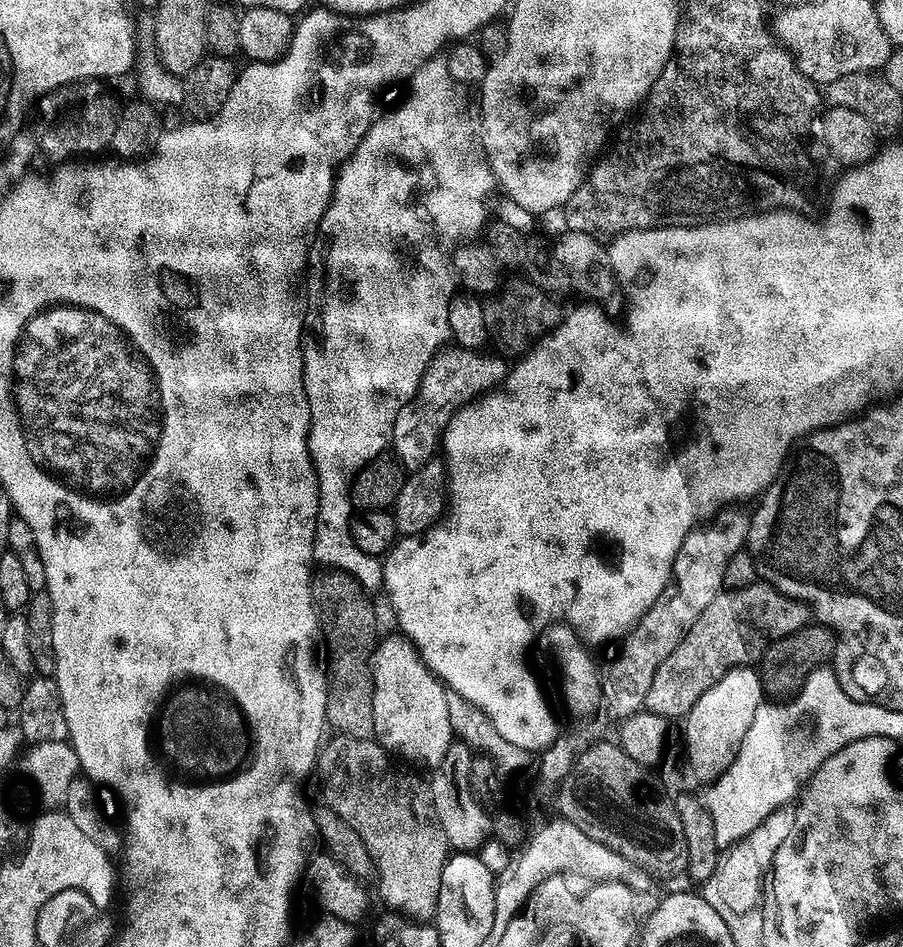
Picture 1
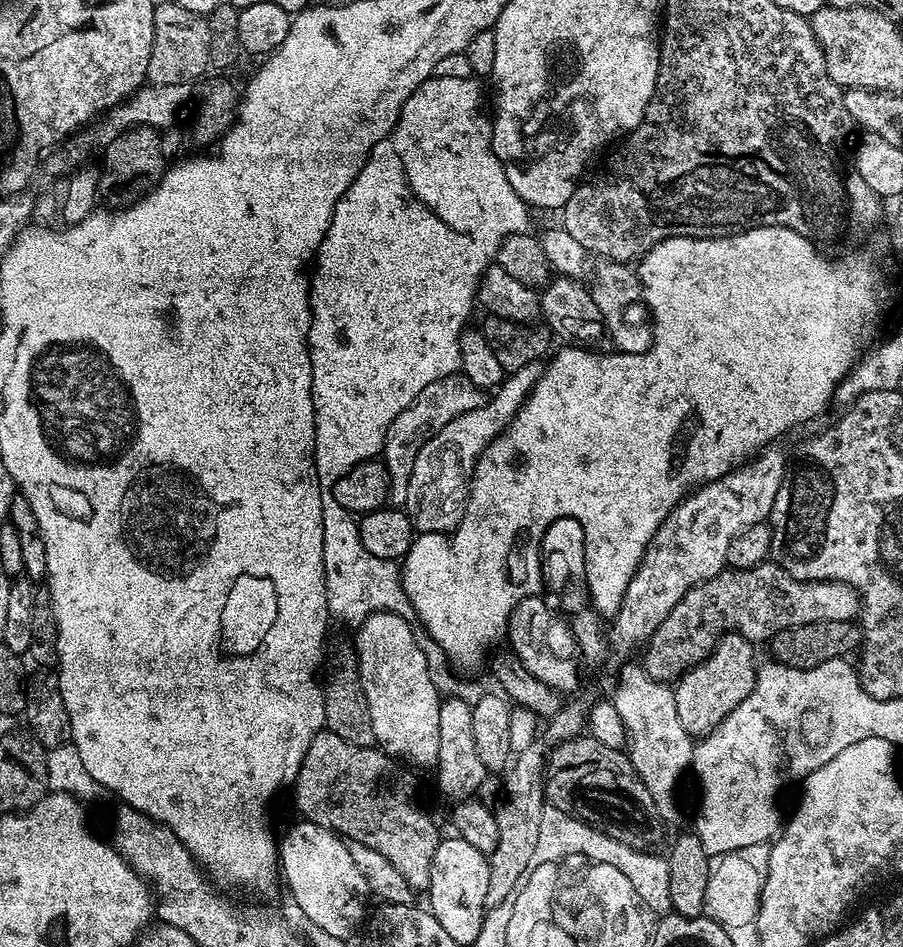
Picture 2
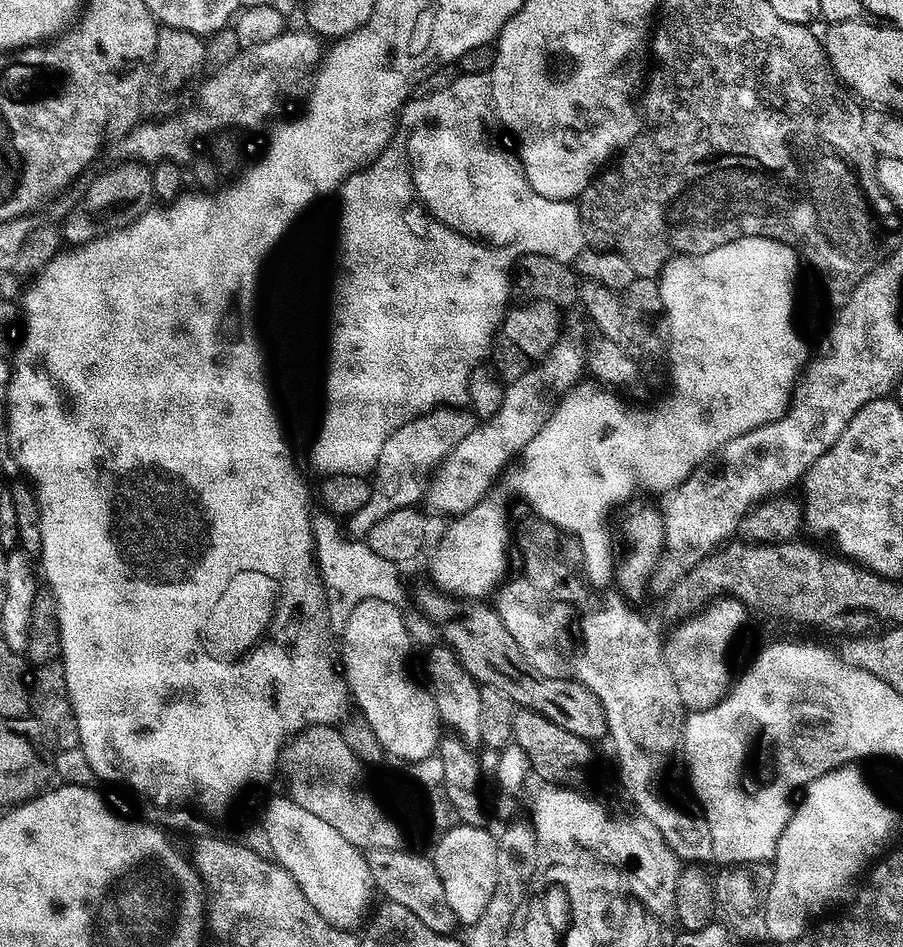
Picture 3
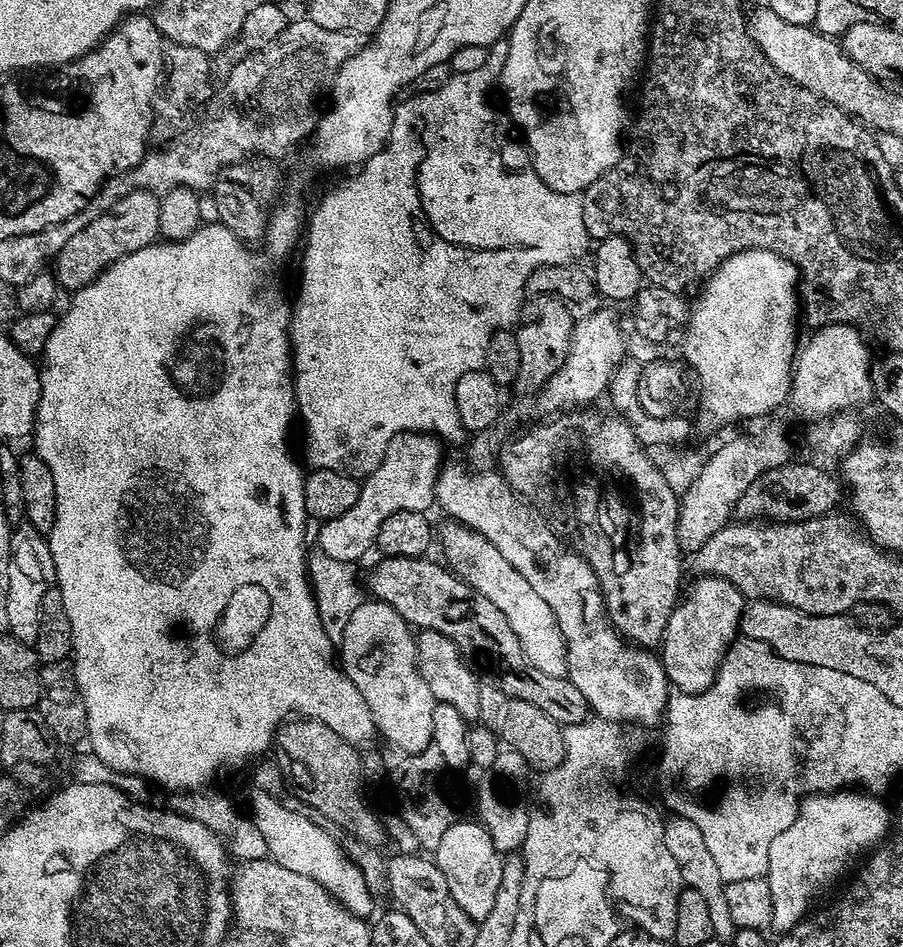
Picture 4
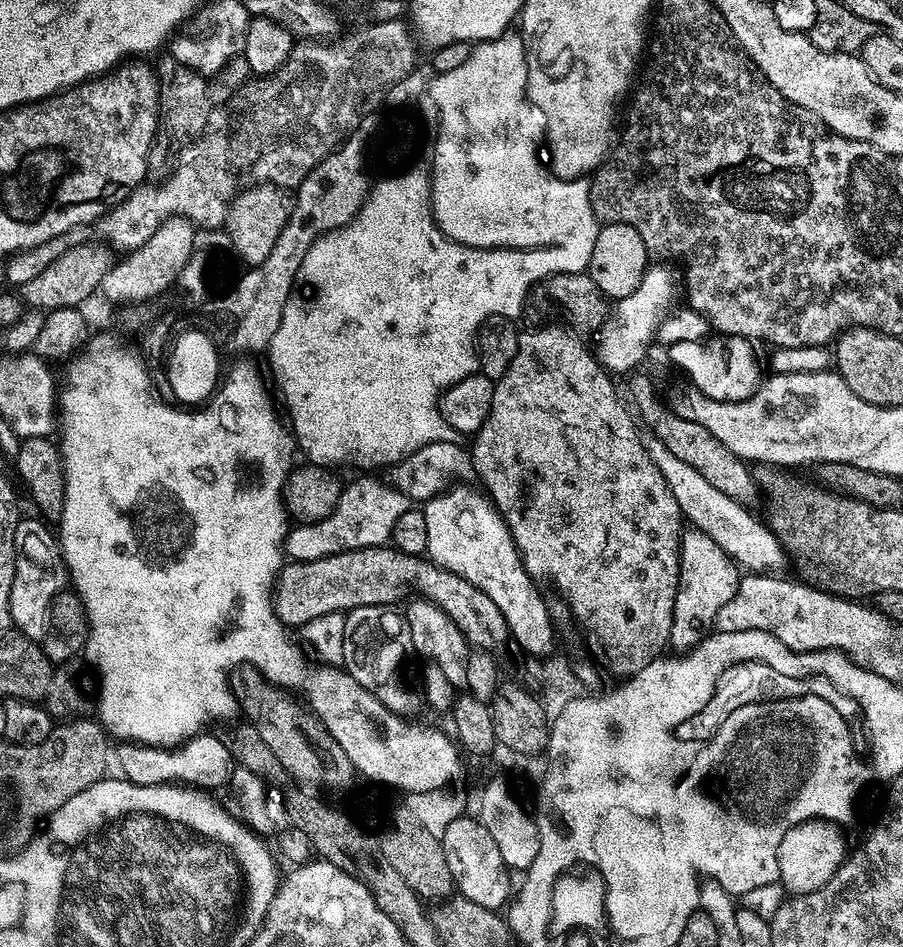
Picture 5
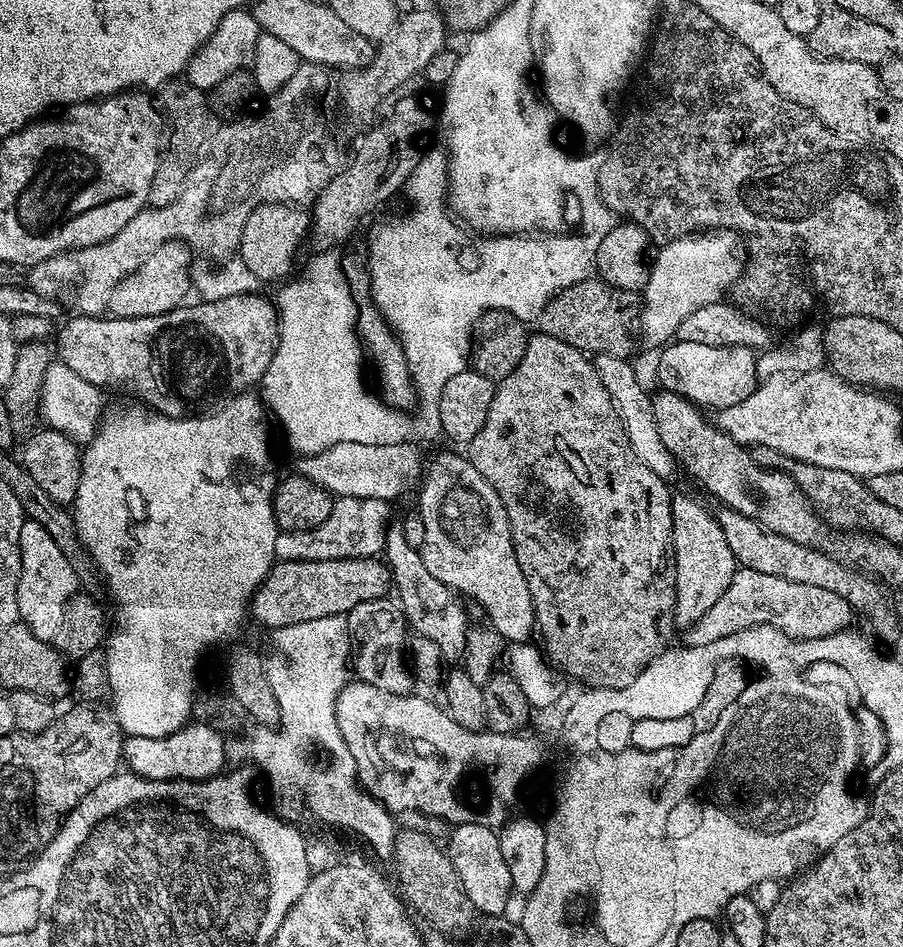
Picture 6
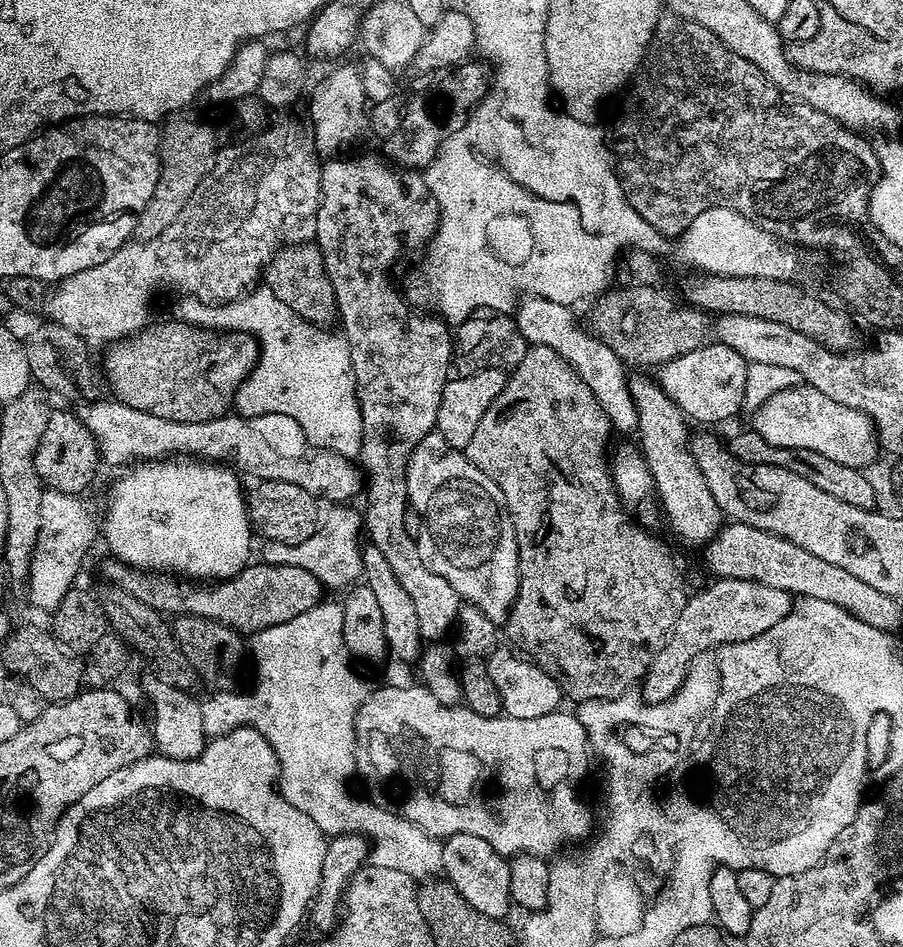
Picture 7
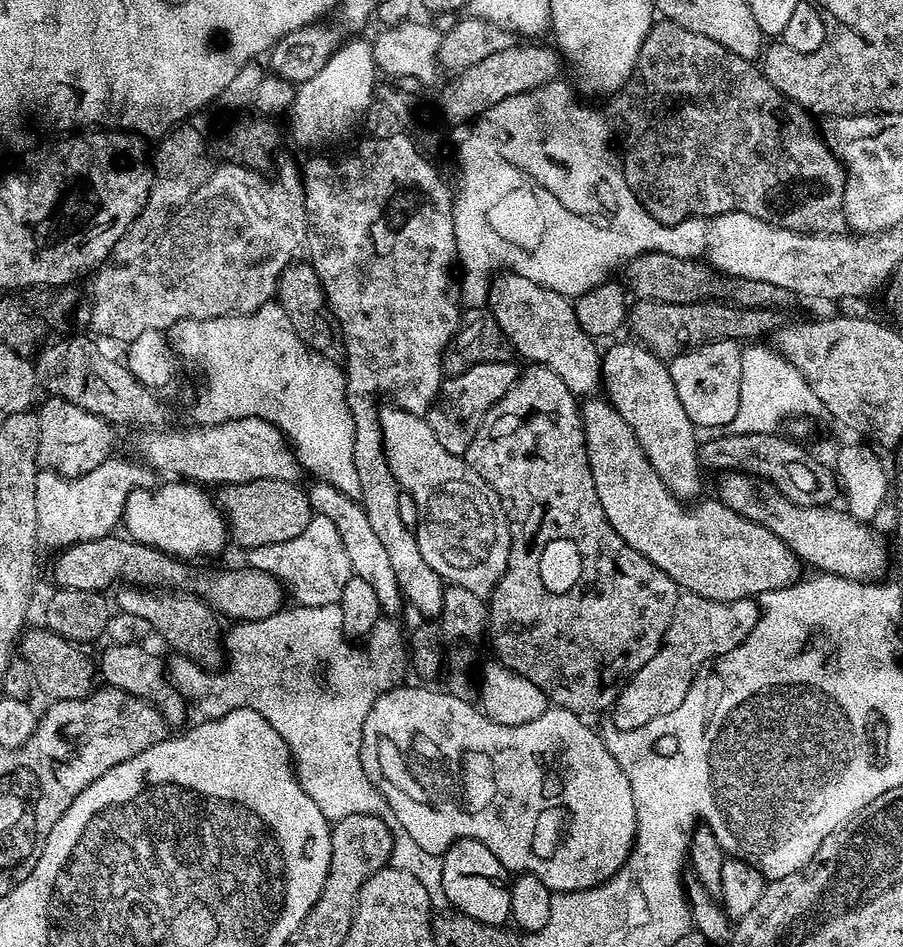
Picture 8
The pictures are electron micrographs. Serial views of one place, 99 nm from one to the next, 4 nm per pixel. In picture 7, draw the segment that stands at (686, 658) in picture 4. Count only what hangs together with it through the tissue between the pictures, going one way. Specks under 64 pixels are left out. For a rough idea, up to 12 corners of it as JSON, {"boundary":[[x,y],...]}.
{"boundary":[[629,375],[640,455],[678,539],[703,546],[722,513],[686,417]]}

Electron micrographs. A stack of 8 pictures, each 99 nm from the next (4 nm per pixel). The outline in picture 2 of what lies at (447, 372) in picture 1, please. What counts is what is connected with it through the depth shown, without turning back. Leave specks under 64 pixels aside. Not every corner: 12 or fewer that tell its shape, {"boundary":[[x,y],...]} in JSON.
{"boundary":[[462,374],[426,386],[389,426],[382,462],[403,505],[414,458],[485,389]]}

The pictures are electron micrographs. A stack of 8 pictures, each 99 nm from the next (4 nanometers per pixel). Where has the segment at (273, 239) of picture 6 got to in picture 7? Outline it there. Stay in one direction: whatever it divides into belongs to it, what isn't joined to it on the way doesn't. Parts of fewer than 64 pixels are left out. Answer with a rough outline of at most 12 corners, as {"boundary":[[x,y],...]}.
{"boundary":[[315,243],[284,246],[263,283],[308,324],[337,319]]}

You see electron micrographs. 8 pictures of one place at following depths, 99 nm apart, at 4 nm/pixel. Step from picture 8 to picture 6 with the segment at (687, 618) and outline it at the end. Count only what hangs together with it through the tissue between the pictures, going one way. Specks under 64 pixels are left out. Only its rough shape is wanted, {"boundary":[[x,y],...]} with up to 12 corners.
{"boundary":[[740,566],[683,633],[691,646],[759,624],[795,640],[847,629],[838,594]]}

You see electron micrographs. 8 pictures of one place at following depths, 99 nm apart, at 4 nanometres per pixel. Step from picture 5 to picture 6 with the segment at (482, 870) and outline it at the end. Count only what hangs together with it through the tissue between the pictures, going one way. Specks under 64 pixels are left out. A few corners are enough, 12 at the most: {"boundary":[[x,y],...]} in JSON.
{"boundary":[[457,824],[446,851],[477,913],[513,895],[495,827]]}

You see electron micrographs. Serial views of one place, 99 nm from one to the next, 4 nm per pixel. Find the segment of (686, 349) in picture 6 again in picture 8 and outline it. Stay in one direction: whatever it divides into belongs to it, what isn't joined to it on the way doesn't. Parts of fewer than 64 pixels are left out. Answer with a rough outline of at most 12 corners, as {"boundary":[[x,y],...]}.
{"boundary":[[712,340],[671,360],[674,390],[701,429],[738,414],[737,341]]}

